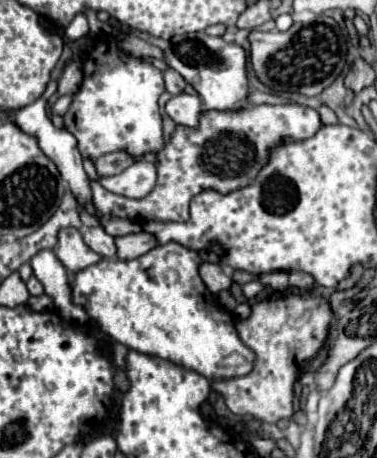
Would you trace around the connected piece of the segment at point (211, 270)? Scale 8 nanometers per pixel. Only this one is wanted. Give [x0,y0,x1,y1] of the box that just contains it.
[200,261,232,293]

